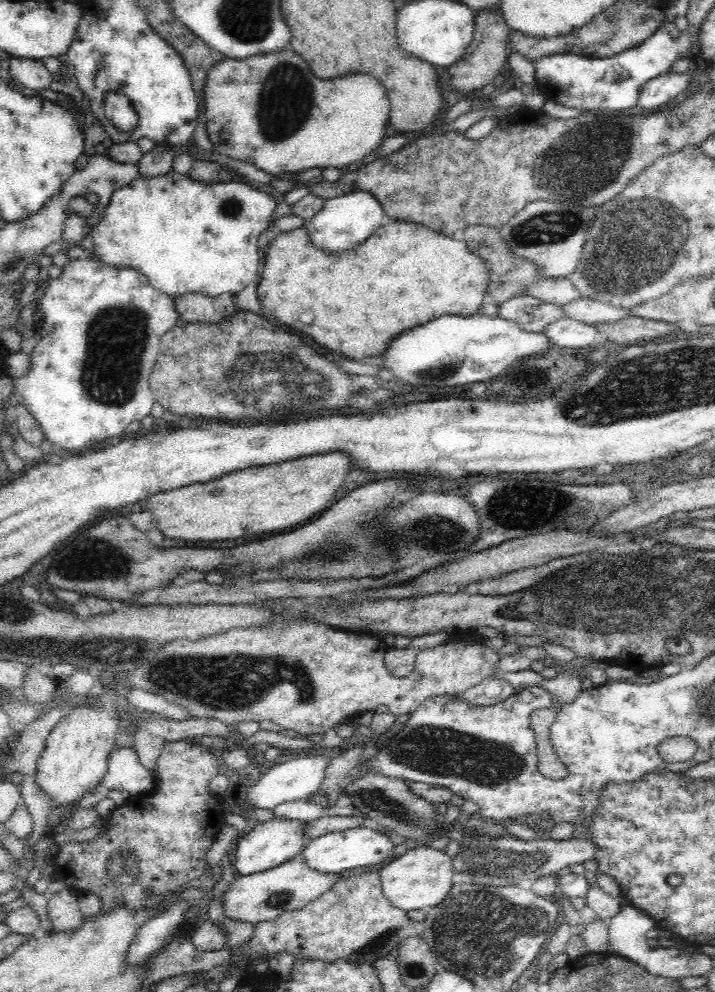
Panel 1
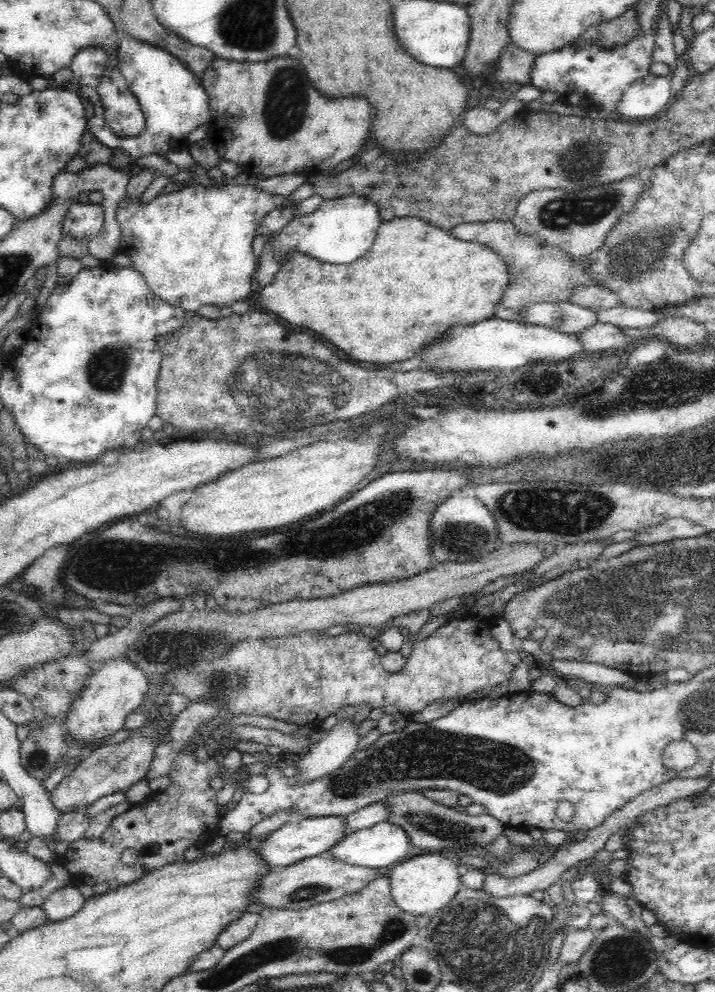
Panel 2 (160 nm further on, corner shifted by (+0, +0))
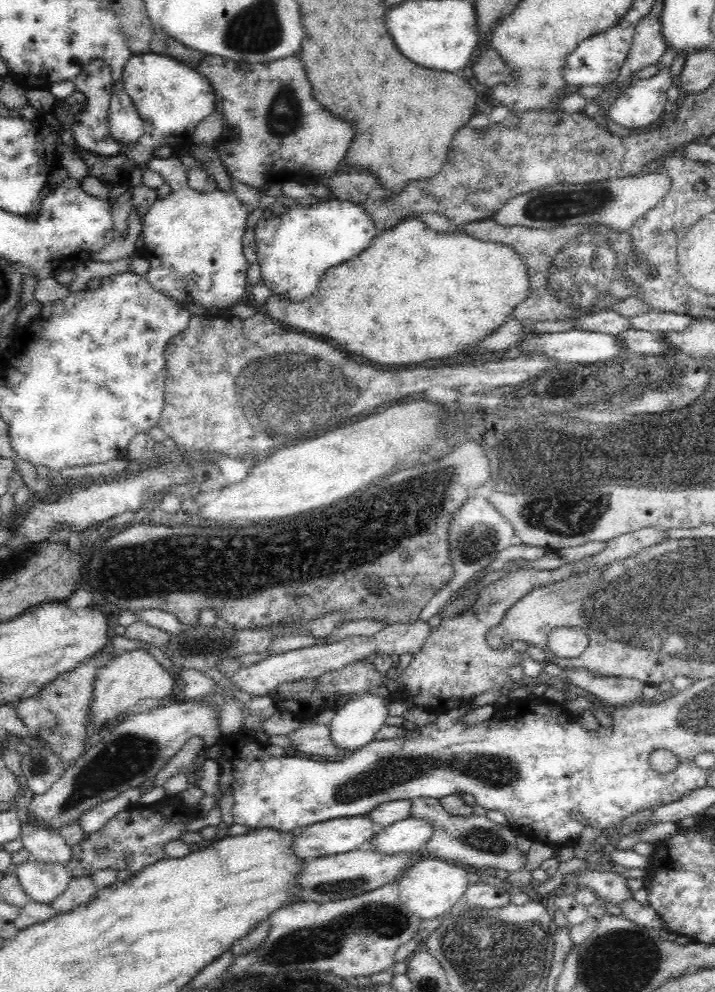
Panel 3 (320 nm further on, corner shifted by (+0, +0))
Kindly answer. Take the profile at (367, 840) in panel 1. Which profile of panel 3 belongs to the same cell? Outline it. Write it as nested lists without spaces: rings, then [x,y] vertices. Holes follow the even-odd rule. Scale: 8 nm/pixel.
[[[410,816],[381,827],[365,847],[384,855],[420,851],[426,846],[432,833],[433,826],[429,820]]]

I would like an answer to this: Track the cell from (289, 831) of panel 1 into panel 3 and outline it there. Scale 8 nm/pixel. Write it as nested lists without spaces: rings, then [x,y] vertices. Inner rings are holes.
[[[367,815],[358,817],[335,818],[329,821],[319,822],[301,830],[296,830],[297,835],[293,840],[294,853],[298,859],[307,862],[318,860],[321,857],[328,857],[336,854],[352,852],[359,848],[365,848],[365,845],[373,840],[374,835],[380,828],[371,821]]]

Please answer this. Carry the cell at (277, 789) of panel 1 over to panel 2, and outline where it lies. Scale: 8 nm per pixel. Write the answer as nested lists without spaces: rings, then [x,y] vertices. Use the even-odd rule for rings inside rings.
[[[349,718],[338,720],[337,724],[312,746],[310,753],[299,760],[296,765],[298,779],[302,779],[302,783],[308,783],[340,768],[364,744],[365,740],[359,734],[361,723]]]

